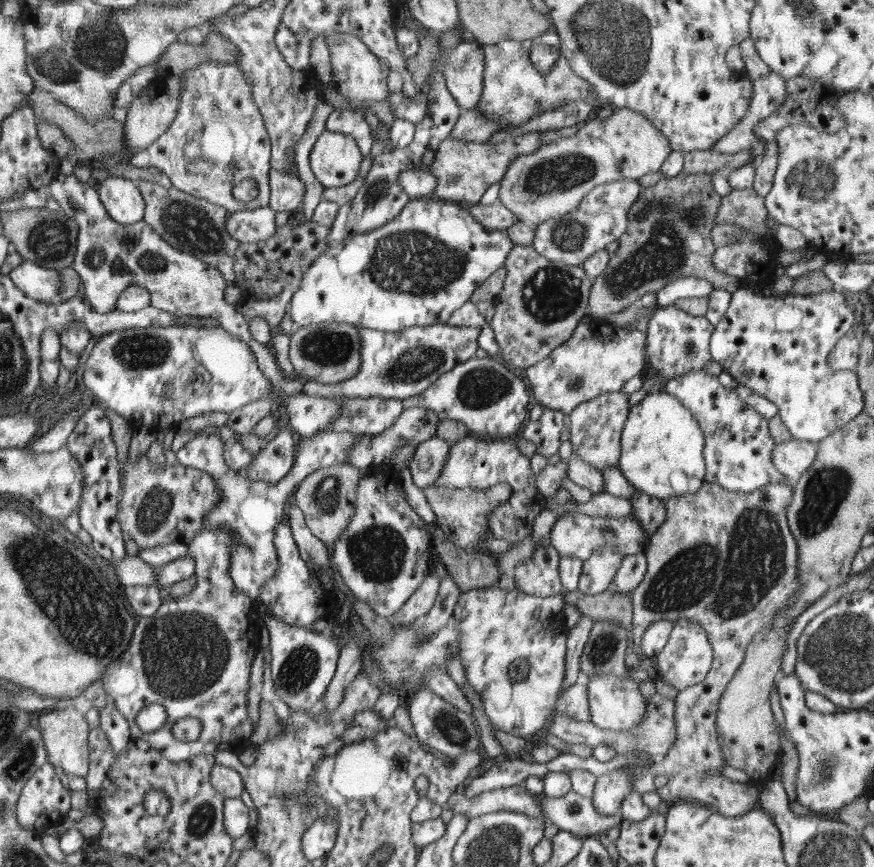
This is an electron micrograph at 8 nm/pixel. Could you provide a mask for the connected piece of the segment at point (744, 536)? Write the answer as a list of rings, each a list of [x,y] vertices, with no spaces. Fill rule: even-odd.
[[[788,479],[786,482],[766,484],[752,493],[729,492],[722,484],[704,482],[694,493],[669,498],[668,516],[661,527],[650,537],[650,547],[646,550],[647,571],[640,584],[633,592],[633,652],[642,660],[644,655],[641,641],[646,628],[658,620],[677,621],[688,619],[697,622],[709,633],[708,639],[713,647],[712,666],[707,678],[694,686],[679,691],[676,702],[676,732],[672,747],[666,756],[657,760],[657,767],[637,766],[631,776],[633,790],[643,795],[656,791],[668,805],[683,798],[694,798],[699,804],[713,807],[725,818],[744,816],[754,811],[758,804],[758,791],[754,786],[742,786],[730,778],[724,778],[720,771],[726,766],[726,756],[722,752],[720,734],[717,730],[718,707],[721,706],[722,694],[737,674],[738,667],[746,658],[746,652],[754,635],[764,627],[770,627],[774,617],[780,611],[788,609],[794,603],[794,591],[800,587],[798,578],[798,544],[788,526],[787,509],[791,504],[793,489]]]

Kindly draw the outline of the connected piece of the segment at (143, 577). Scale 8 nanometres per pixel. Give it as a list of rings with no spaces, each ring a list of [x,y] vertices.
[[[140,556],[124,557],[122,560],[112,560],[120,584],[124,586],[152,586],[156,585],[157,567],[146,563]]]

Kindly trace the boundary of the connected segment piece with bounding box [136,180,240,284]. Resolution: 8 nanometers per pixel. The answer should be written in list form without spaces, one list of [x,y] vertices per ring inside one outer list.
[[[137,180],[138,188],[141,189],[142,196],[145,197],[145,218],[144,222],[149,224],[150,227],[157,232],[162,240],[168,242],[185,253],[190,253],[192,256],[197,256],[198,259],[206,261],[206,264],[213,266],[216,270],[222,273],[222,276],[230,283],[234,283],[235,272],[233,269],[234,255],[236,255],[236,249],[240,242],[234,240],[226,228],[226,215],[230,215],[230,212],[222,206],[216,206],[213,202],[206,200],[205,198],[198,198],[192,196],[190,193],[180,191],[174,186],[171,188],[164,188],[164,186],[154,181]]]

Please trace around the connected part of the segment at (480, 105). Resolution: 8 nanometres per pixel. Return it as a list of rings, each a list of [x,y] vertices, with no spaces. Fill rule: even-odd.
[[[547,31],[542,36],[528,40],[505,40],[496,44],[485,45],[485,90],[475,108],[482,116],[502,124],[501,131],[526,124],[532,116],[540,116],[544,112],[552,112],[569,102],[578,102],[590,94],[590,83],[574,72],[572,64],[564,55],[560,55],[548,74],[543,75],[530,61],[532,46],[548,44],[561,46],[560,37],[555,31]]]

